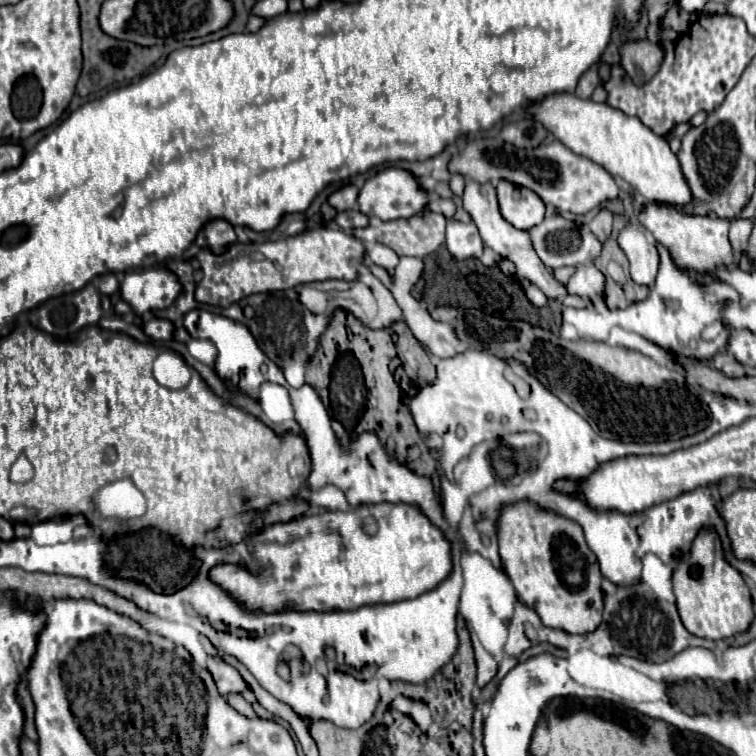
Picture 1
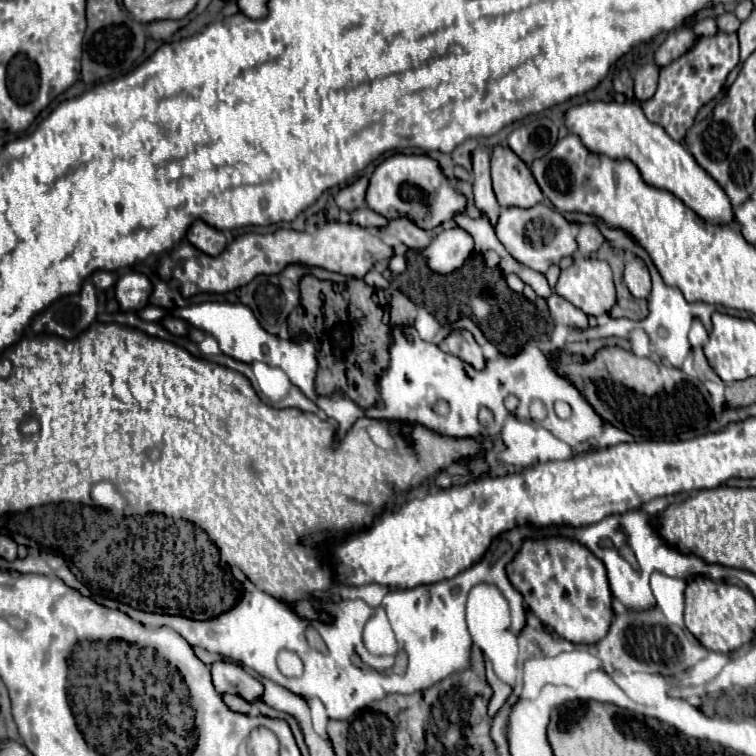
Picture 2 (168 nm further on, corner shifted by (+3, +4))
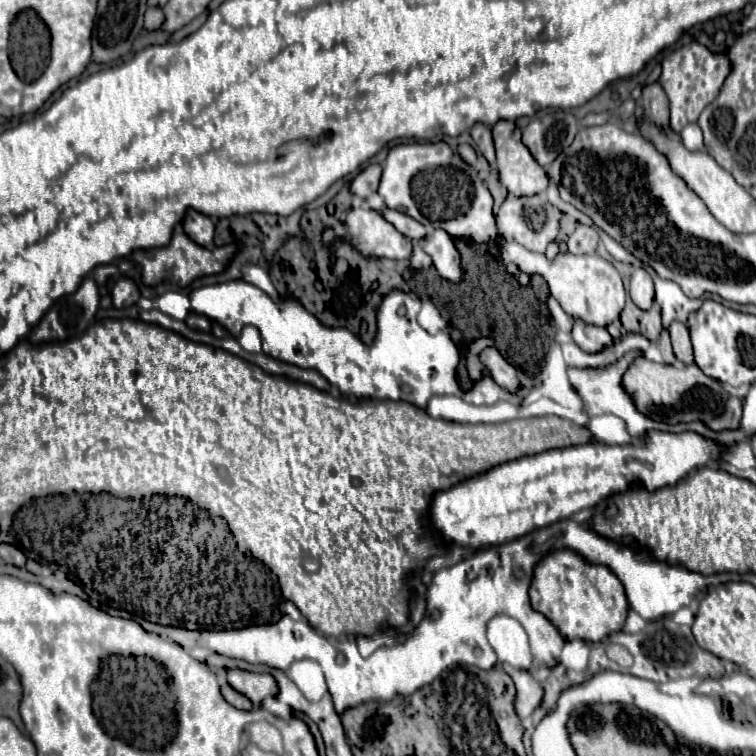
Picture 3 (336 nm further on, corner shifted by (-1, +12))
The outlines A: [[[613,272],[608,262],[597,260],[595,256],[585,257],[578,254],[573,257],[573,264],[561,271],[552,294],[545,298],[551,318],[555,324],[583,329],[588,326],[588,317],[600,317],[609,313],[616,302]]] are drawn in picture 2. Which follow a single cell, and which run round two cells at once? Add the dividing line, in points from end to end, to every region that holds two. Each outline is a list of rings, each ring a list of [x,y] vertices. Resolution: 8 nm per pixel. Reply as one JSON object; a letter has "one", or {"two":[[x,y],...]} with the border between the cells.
{"A":{"two":[[553,291],[565,297],[588,316]]}}

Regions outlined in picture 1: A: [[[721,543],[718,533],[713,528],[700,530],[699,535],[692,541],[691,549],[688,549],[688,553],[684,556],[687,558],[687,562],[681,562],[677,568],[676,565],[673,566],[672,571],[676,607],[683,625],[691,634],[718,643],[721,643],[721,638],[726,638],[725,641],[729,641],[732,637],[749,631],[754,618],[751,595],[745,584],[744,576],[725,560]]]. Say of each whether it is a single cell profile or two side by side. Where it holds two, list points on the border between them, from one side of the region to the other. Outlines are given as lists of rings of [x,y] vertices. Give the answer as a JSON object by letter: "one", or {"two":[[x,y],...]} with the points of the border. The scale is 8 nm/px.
{"A":"one"}

